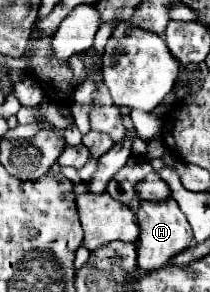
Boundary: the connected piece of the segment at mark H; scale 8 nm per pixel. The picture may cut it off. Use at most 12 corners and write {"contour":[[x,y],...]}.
{"contour":[[173,198],[141,202],[137,264],[161,268],[193,242]]}

